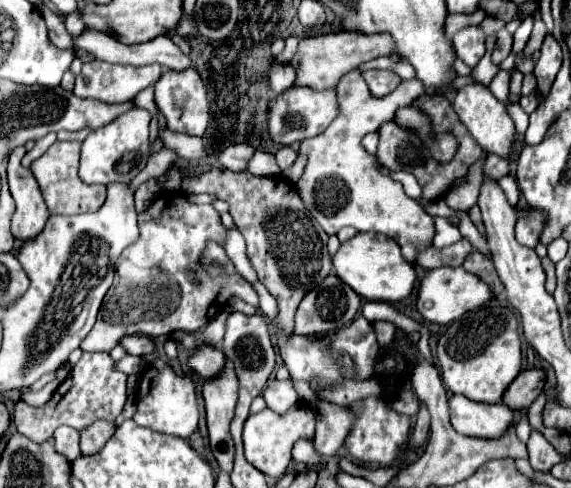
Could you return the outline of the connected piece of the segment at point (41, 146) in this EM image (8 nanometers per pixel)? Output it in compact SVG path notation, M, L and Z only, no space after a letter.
M55 133L45 135L43 139L39 139L39 141L35 143L35 147L33 147L31 151L27 151L27 155L23 157L23 161L21 161L21 163L23 163L25 167L29 167L29 165L31 165L37 157L41 157L41 155L43 155L43 153L45 153L45 151L55 143L55 141L57 141L57 135L55 135Z

